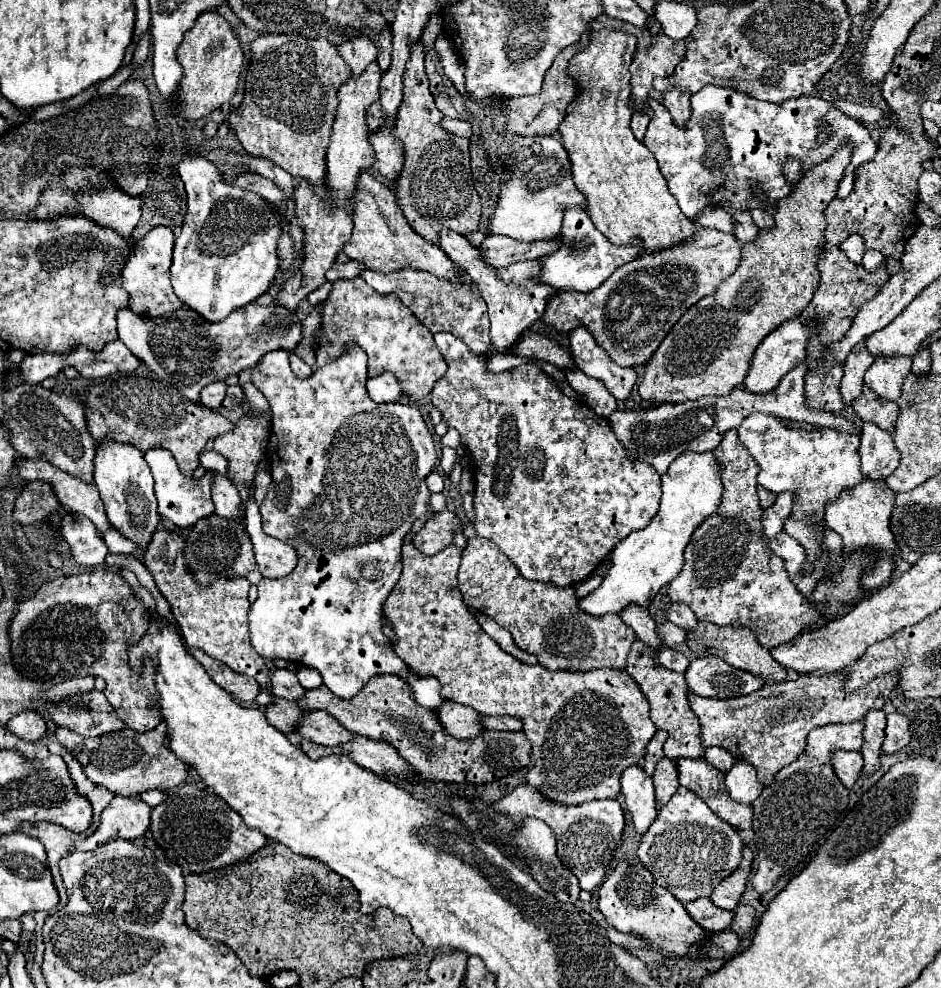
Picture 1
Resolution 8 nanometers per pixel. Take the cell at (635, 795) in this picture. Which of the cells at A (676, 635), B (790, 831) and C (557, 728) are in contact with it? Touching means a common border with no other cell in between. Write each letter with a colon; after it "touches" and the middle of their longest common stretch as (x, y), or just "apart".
A: apart
B: apart
C: touches (622, 773)

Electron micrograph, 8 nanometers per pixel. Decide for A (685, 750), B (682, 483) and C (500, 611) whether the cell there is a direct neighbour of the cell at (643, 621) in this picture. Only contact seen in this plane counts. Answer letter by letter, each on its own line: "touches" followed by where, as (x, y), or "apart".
A: touches (649, 651)
B: touches (633, 604)
C: touches (628, 625)

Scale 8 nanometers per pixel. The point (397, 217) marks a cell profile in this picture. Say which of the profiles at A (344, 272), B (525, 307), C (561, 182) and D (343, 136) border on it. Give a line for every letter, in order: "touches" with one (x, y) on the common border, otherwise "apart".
A: touches (359, 262)
B: touches (446, 254)
C: apart
D: touches (356, 185)

